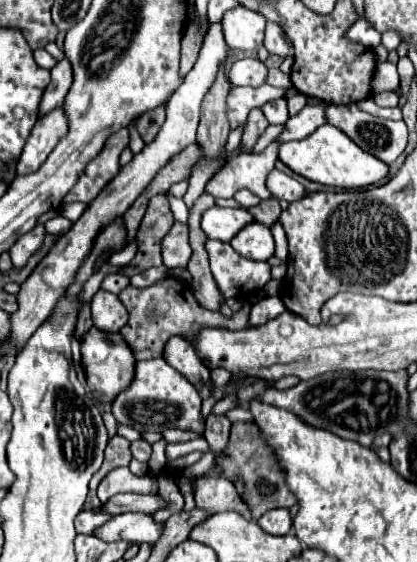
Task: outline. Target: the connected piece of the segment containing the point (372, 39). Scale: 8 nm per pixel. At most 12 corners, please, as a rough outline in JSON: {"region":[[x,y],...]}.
{"region":[[359,19],[347,37],[375,49],[381,33],[367,21]]}

